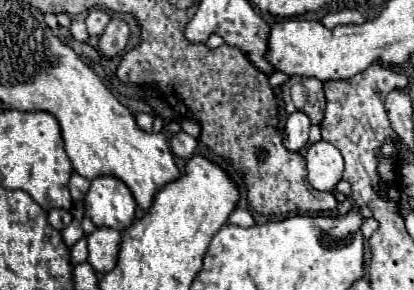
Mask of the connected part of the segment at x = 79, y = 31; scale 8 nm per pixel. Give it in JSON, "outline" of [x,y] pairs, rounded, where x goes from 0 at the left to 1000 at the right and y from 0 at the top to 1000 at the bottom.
{"outline":[[[181,62],[181,69],[171,76],[171,90],[167,90],[167,110],[171,110],[171,124],[176,124],[181,138],[191,138],[191,145],[205,145],[205,138],[215,131],[215,117],[210,117],[210,103],[205,103],[200,62]]]}

